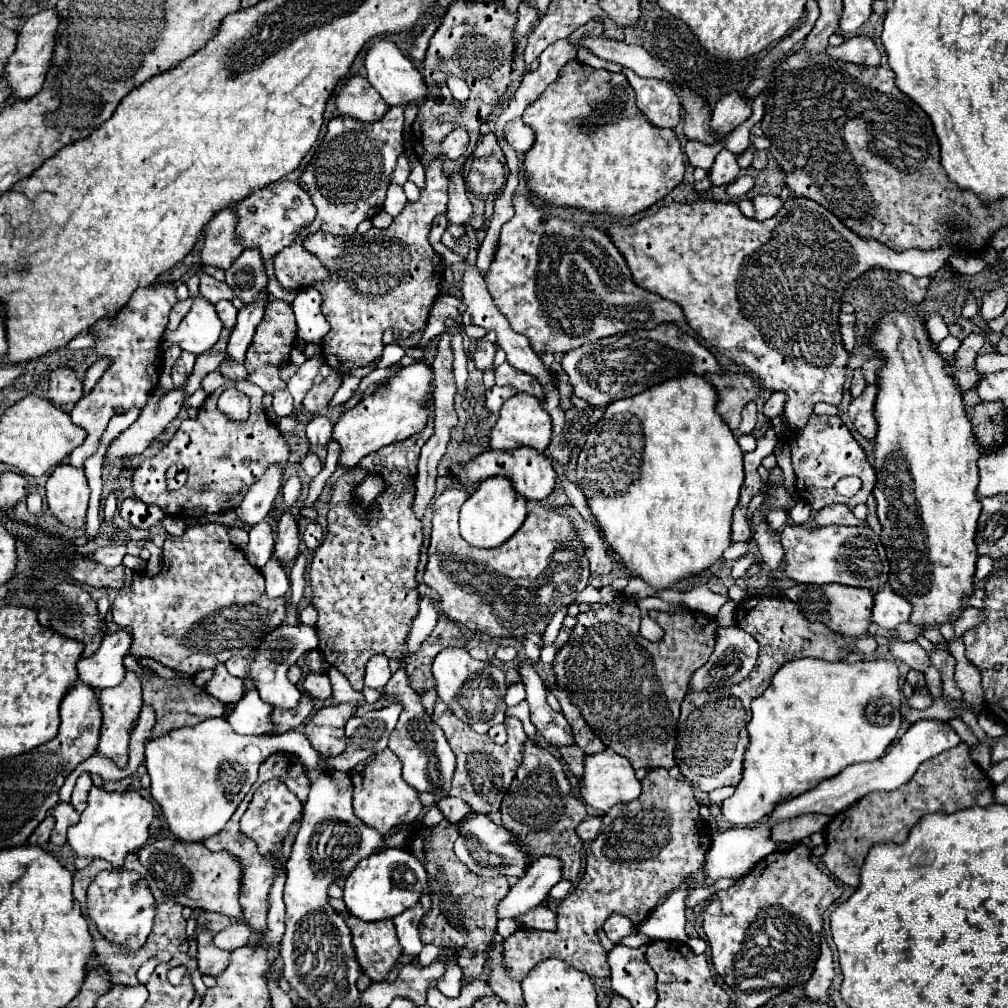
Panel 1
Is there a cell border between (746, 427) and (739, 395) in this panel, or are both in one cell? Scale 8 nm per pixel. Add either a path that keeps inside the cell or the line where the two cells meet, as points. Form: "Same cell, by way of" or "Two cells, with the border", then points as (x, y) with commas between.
Two cells, with the border (736, 433), (741, 423), (741, 410), (750, 401), (756, 401)

